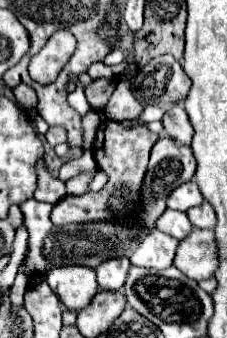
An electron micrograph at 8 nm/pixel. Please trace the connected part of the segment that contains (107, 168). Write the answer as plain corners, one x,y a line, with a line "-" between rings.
103,120
97,138
93,144
93,152
97,158
97,166
109,174
109,182
99,190
83,196
65,196
53,206
51,212
51,222
53,224
85,224
85,222
97,222
97,220
127,220
127,212
139,204
139,192
143,184
143,176
147,172
147,162
149,162
149,152
153,144
157,142
157,134
149,132
147,126
133,126
125,128
119,122
113,120

